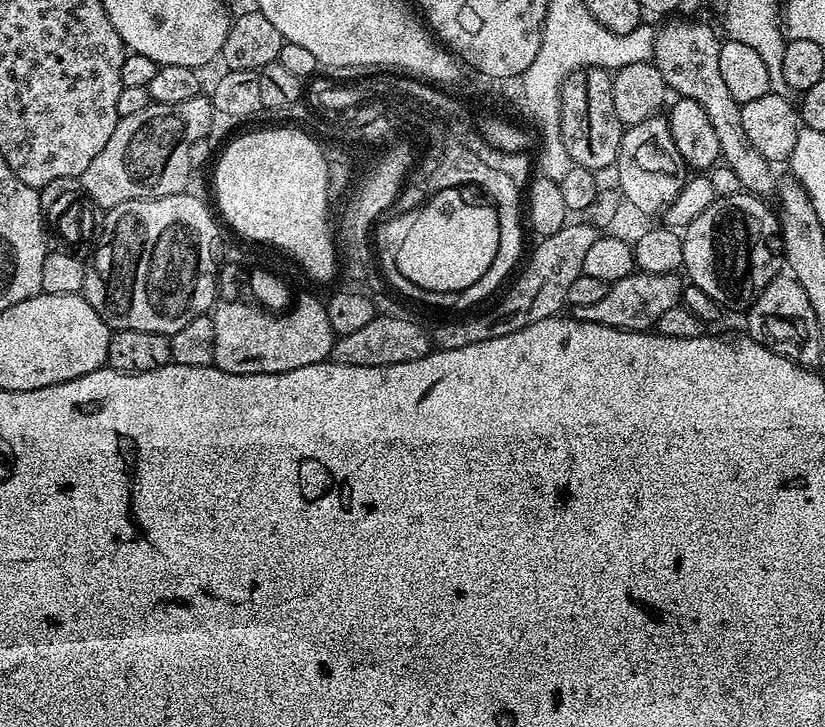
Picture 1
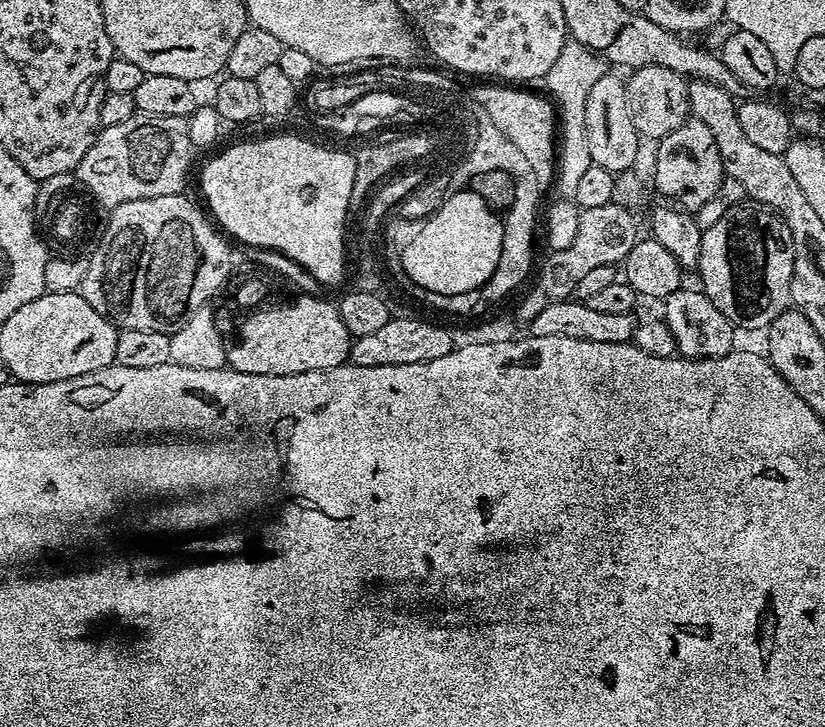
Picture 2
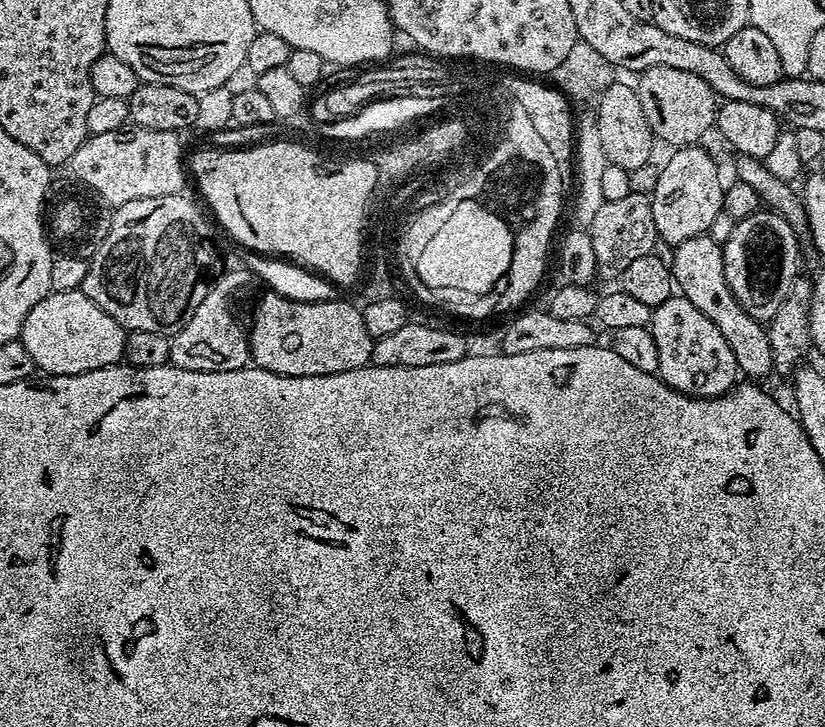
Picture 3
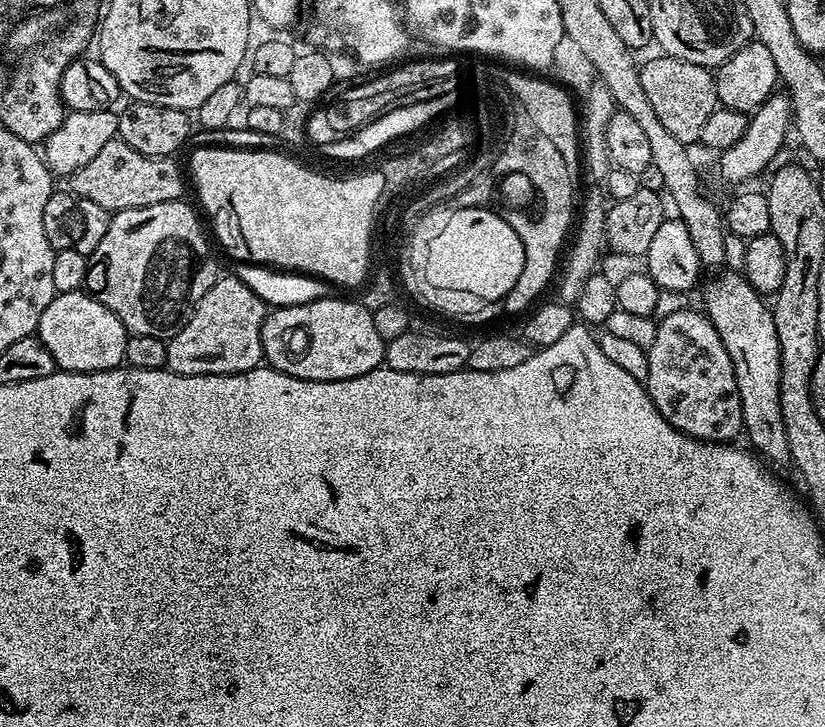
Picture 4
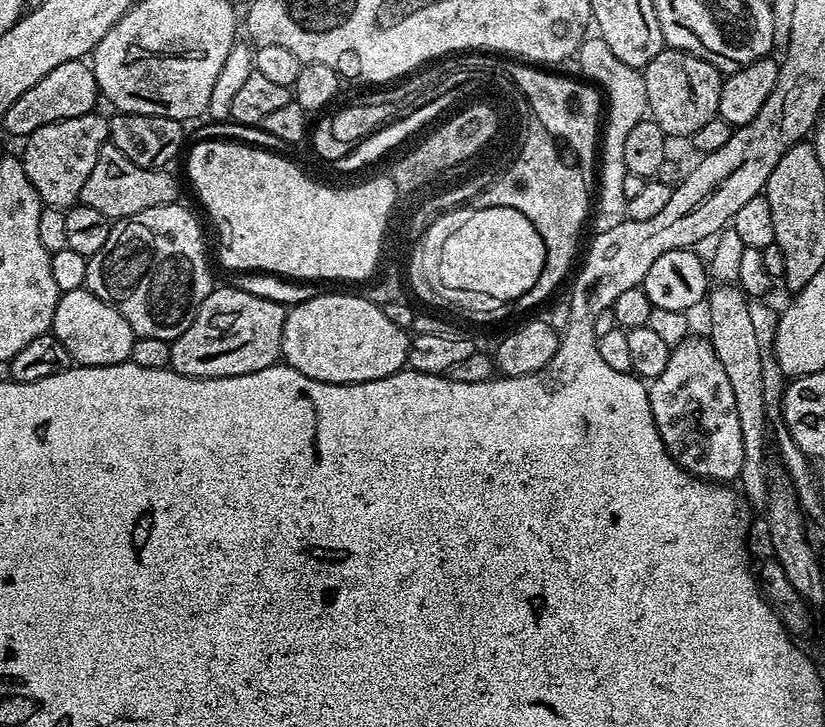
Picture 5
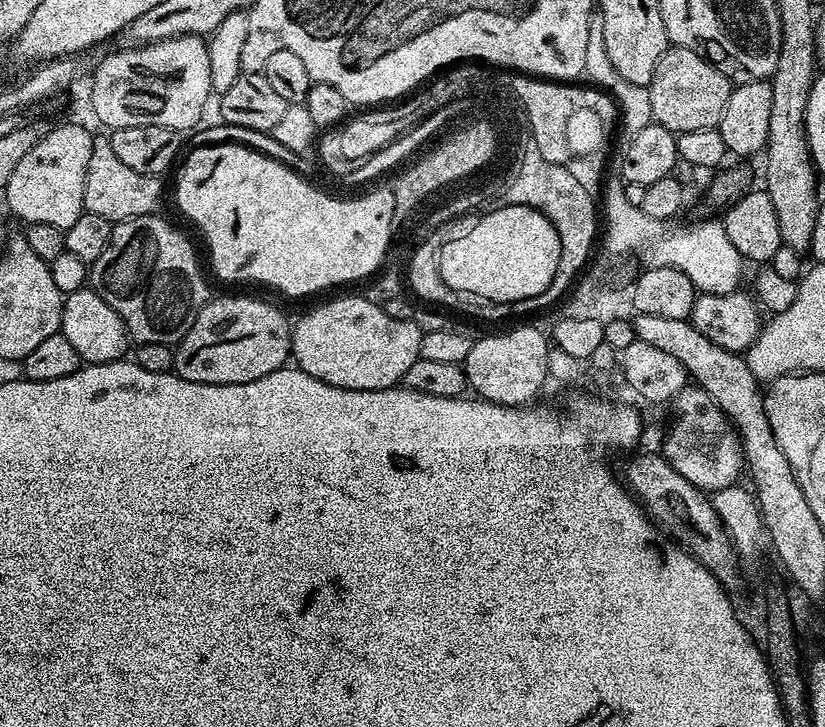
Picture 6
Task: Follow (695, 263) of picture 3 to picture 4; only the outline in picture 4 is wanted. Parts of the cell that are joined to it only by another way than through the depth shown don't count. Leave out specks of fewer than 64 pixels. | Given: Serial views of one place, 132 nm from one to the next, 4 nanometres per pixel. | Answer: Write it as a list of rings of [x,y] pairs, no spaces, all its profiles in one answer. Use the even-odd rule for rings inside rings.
[[[724,270],[716,275],[720,274],[708,285],[703,285],[702,308],[733,362],[734,378],[741,398],[743,435],[748,435],[749,442],[753,444],[751,447],[761,461],[767,462],[773,469],[788,468],[792,458],[779,402],[780,348],[773,309],[756,287],[748,283],[747,276],[736,270]]]

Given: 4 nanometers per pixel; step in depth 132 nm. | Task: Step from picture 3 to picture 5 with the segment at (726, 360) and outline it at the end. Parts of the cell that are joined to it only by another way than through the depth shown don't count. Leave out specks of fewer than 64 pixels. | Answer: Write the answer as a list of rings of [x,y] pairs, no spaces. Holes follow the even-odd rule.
[[[690,336],[673,345],[666,368],[649,385],[648,397],[663,446],[680,468],[715,483],[729,483],[739,477],[745,451],[734,390],[705,337]]]

